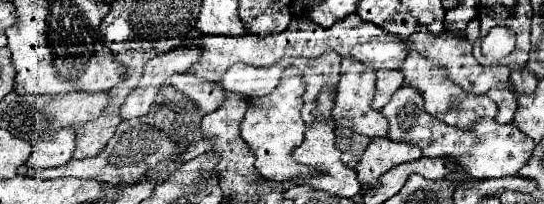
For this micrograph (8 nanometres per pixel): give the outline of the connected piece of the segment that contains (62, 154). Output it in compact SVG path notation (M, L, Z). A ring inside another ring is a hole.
M59 129L51 139L43 139L37 143L31 165L45 169L45 167L59 167L71 159L75 149L75 131L73 129Z

